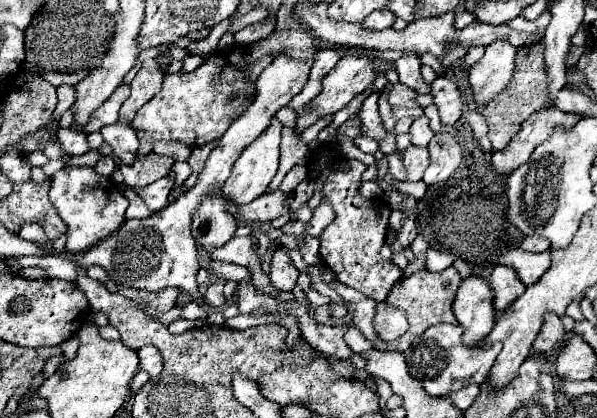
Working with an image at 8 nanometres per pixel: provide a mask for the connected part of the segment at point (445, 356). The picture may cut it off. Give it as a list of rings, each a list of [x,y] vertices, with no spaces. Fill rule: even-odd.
[[[433,325],[423,335],[419,335],[419,339],[415,339],[411,343],[411,347],[405,351],[405,361],[407,361],[409,373],[415,379],[419,379],[421,385],[425,387],[425,391],[433,397],[441,397],[449,391],[461,389],[463,381],[465,381],[465,385],[471,385],[471,383],[481,385],[487,379],[499,351],[501,351],[501,343],[495,343],[489,349],[481,349],[481,343],[467,347],[461,343],[461,333],[463,333],[463,329],[459,325]]]

